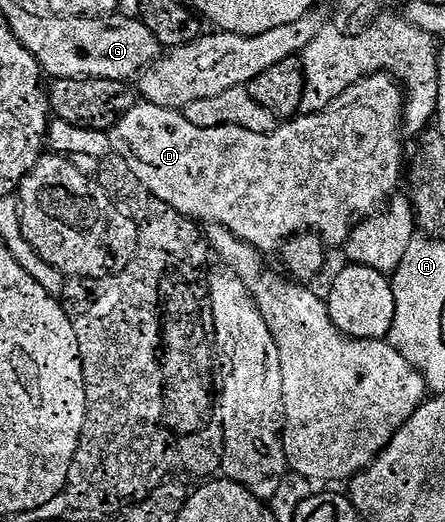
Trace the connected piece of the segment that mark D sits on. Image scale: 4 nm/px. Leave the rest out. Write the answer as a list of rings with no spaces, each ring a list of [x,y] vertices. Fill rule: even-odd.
[[[377,72],[375,76],[365,76],[360,82],[356,82],[344,94],[340,94],[324,110],[309,114],[299,114],[289,122],[279,123],[279,126],[271,134],[256,134],[251,130],[237,128],[234,125],[216,126],[214,129],[200,129],[188,122],[181,111],[164,106],[156,106],[147,102],[135,103],[134,107],[127,110],[124,115],[115,122],[109,130],[110,142],[113,151],[132,166],[132,174],[144,182],[144,186],[160,202],[170,204],[180,214],[189,216],[195,222],[209,222],[219,224],[226,228],[234,236],[248,242],[253,248],[263,254],[281,249],[282,245],[295,234],[317,233],[326,246],[338,244],[345,245],[347,238],[354,233],[354,225],[361,224],[368,216],[373,216],[389,201],[390,197],[399,191],[398,179],[404,176],[404,160],[402,164],[402,136],[404,137],[404,125],[402,122],[402,109],[404,107],[404,93],[401,84],[393,76]]]

